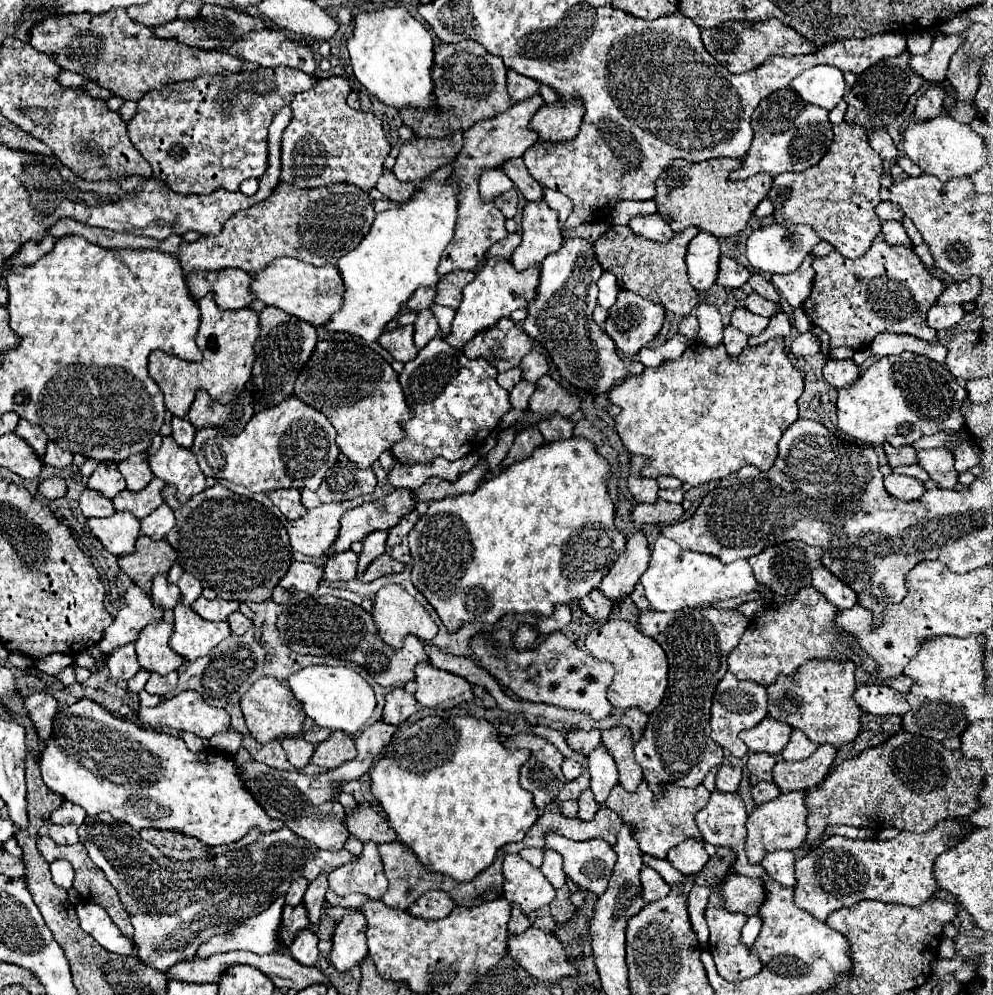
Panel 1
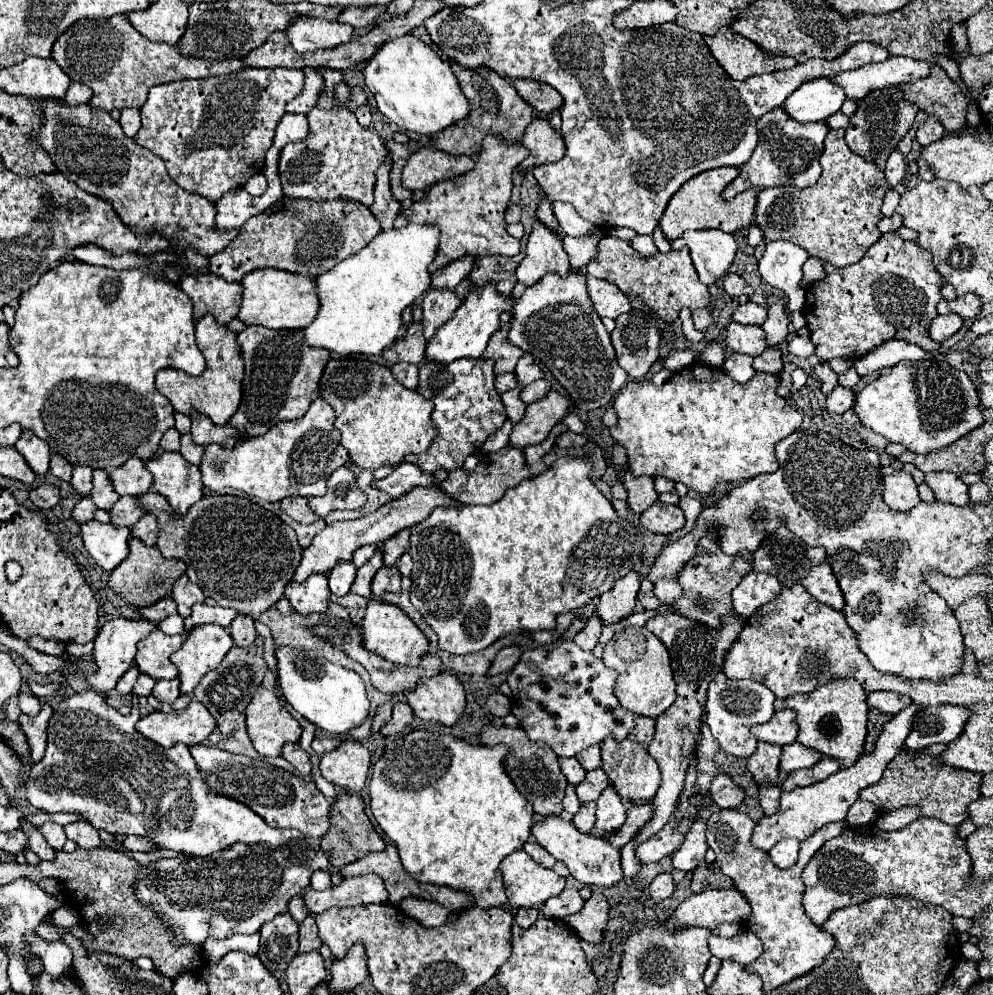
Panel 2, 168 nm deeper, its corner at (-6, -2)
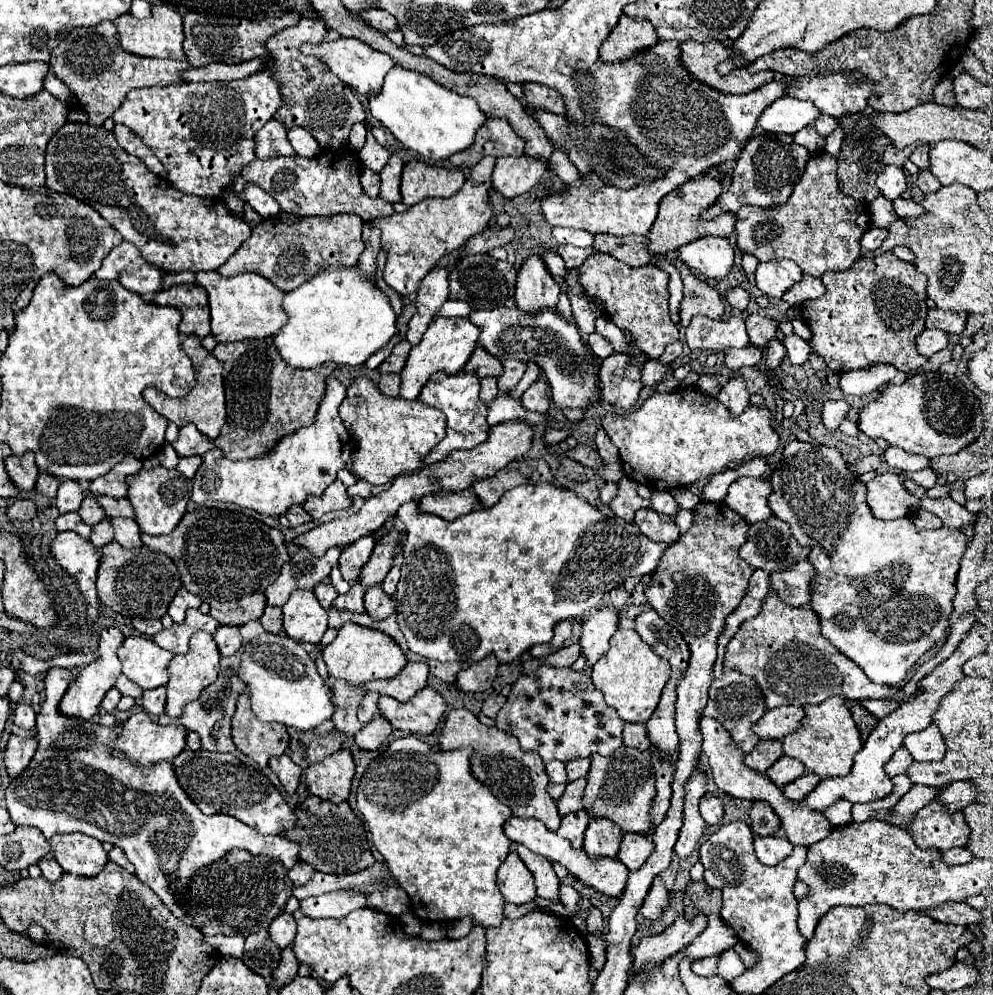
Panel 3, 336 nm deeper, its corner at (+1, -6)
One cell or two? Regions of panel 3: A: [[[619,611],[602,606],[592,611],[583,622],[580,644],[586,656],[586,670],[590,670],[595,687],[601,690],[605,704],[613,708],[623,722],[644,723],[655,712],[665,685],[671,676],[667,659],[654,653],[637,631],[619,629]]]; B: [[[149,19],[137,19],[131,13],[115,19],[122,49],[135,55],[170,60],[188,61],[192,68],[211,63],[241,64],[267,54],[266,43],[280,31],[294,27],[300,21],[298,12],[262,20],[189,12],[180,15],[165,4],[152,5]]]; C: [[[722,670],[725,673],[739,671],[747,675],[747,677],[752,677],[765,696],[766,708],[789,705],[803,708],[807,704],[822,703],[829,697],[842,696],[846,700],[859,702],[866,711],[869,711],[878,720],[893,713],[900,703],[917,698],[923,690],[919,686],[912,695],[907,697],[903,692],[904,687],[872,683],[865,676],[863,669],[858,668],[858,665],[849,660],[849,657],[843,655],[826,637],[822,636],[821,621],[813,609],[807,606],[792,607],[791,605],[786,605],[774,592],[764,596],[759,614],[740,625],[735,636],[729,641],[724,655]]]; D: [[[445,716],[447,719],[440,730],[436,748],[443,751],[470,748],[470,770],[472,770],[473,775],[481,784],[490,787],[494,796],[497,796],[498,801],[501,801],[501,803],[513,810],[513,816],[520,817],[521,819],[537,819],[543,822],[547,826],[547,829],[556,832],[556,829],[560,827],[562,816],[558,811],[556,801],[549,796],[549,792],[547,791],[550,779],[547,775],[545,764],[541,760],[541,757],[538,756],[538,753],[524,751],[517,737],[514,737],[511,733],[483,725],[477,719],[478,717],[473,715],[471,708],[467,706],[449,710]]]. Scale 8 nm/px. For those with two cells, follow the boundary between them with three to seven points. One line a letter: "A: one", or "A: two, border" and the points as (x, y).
A: two, border (618, 628), (610, 637), (608, 649), (590, 669)
B: two, border (182, 16), (183, 39), (181, 45), (186, 59)
C: two, border (858, 701), (863, 698), (893, 697), (900, 702)
D: one

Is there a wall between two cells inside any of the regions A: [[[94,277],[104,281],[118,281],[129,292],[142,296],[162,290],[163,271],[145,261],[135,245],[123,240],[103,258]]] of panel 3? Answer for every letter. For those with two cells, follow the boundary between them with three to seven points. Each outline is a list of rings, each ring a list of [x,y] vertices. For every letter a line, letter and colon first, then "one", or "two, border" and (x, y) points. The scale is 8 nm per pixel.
A: one

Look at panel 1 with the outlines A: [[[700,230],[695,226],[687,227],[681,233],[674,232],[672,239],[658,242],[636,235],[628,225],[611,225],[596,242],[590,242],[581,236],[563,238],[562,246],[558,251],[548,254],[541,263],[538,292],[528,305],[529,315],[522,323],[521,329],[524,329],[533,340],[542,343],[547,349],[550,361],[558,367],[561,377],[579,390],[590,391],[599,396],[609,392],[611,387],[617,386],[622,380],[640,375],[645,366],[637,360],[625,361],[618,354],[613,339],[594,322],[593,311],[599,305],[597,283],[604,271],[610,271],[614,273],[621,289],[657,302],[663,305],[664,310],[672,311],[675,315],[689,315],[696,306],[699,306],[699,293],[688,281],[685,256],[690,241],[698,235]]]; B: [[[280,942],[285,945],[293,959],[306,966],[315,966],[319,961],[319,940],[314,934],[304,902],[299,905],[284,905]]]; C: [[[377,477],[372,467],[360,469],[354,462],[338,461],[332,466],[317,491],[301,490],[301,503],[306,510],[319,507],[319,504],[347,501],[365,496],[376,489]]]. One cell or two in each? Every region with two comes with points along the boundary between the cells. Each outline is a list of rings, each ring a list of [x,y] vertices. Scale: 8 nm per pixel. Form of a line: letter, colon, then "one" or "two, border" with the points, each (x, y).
A: two, border (593, 242), (594, 254), (603, 271)
B: two, border (311, 927), (300, 929), (293, 936), (287, 949)
C: one

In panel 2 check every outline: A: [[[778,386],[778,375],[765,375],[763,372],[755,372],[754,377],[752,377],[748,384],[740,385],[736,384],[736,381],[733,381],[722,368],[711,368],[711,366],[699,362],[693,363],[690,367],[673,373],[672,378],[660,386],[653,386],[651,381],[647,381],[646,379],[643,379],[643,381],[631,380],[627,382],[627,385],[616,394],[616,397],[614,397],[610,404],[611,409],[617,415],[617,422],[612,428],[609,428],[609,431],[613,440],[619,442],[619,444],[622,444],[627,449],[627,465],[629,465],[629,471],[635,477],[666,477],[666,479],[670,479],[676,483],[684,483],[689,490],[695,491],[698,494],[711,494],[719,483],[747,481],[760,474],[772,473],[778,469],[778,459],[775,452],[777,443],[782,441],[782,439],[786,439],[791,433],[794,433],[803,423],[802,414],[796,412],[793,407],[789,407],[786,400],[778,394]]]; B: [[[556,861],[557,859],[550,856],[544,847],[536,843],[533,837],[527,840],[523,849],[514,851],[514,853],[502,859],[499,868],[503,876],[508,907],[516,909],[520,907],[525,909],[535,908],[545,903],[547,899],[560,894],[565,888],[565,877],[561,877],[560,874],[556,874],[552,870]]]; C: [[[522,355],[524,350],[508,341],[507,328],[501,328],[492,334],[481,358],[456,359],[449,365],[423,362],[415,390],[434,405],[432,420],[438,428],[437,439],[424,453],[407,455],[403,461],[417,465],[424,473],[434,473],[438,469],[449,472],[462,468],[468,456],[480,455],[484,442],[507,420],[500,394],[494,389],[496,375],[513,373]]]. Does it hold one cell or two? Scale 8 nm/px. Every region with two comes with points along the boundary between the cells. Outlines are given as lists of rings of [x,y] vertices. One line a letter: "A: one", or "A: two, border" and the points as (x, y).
A: one
B: two, border (522, 849), (542, 866), (551, 868)
C: two, border (480, 358), (488, 358), (492, 362), (492, 369), (496, 374)

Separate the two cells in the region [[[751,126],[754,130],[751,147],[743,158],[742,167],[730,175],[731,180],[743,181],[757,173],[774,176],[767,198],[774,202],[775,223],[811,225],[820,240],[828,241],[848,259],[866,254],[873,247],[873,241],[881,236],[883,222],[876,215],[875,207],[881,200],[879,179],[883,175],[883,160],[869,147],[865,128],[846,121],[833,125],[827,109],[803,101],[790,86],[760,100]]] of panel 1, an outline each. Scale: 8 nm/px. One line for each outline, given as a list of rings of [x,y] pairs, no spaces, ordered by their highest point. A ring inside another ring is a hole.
[[[790,86],[760,100],[751,126],[754,130],[751,147],[743,158],[742,167],[730,175],[731,180],[743,181],[757,173],[778,176],[786,171],[806,171],[820,162],[834,143],[833,124],[827,109],[803,101]]]
[[[853,123],[833,125],[834,143],[828,153],[806,171],[786,171],[774,176],[767,198],[774,202],[775,223],[798,223],[813,227],[820,240],[828,241],[834,250],[848,259],[857,259],[873,247],[873,241],[881,236],[882,220],[876,215],[875,207],[880,203],[880,177],[883,175],[882,158],[869,147],[866,130]]]

